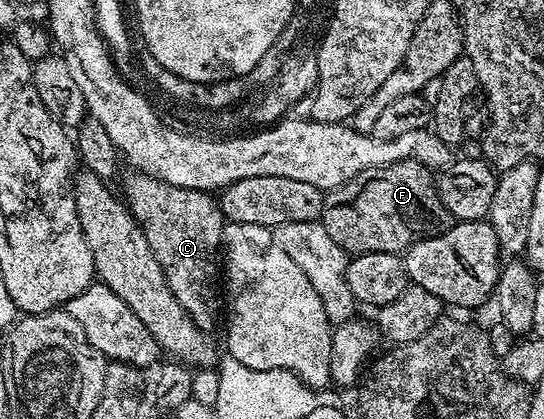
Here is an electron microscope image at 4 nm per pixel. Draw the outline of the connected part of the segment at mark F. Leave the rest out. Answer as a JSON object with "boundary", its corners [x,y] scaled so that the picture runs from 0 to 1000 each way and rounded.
{"boundary":[[[739,382],[710,391],[702,401],[680,401],[651,420],[636,439],[601,456],[585,525],[599,544],[607,573],[614,573],[614,582],[621,582],[647,611],[680,601],[741,609],[743,599],[768,573],[805,563],[835,535],[831,511],[816,494],[809,461],[801,453],[796,408],[761,382]]]}

